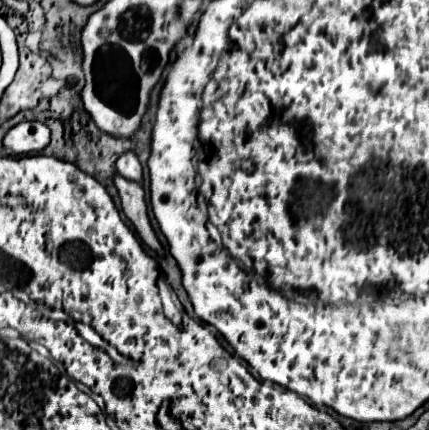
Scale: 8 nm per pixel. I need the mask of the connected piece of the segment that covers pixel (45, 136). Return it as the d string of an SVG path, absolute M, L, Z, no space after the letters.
M20 122L4 136L4 148L14 154L40 152L50 144L50 128L42 122Z

